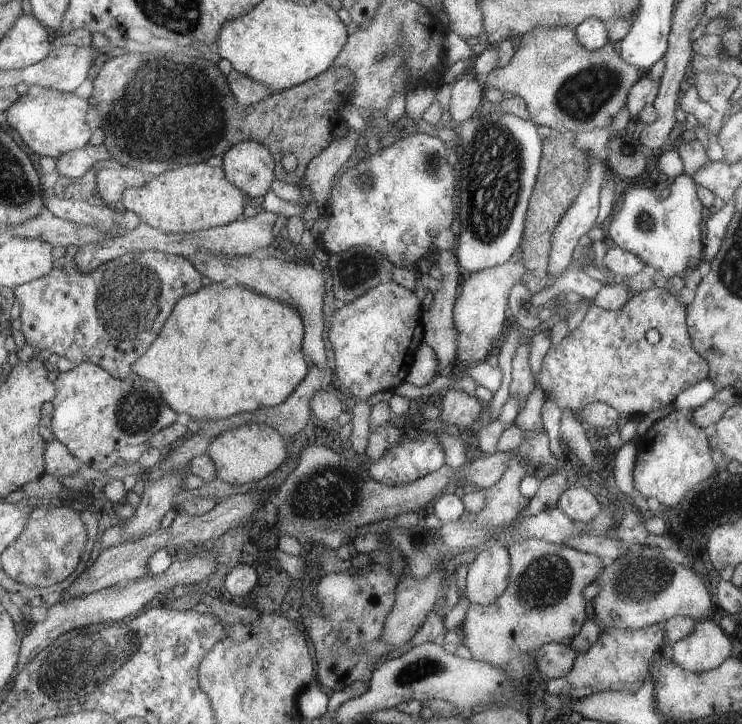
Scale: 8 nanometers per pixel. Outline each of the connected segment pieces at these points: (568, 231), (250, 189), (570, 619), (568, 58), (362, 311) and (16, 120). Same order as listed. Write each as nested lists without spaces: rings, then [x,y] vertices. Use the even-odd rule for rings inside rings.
[[[587,152],[587,154],[589,154],[588,158],[590,162],[588,178],[582,186],[580,194],[577,196],[576,200],[572,202],[571,208],[563,214],[560,218],[559,224],[557,224],[556,228],[553,229],[552,232],[551,248],[548,252],[548,263],[546,266],[545,286],[547,287],[552,286],[555,279],[559,278],[559,275],[563,270],[571,266],[571,254],[573,252],[573,248],[577,245],[578,238],[581,235],[585,235],[586,232],[592,228],[591,226],[593,226],[595,216],[597,216],[597,208],[599,208],[599,188],[603,177],[603,164],[601,164],[600,160],[593,156],[591,152]]]
[[[239,141],[221,155],[221,168],[225,178],[247,196],[263,197],[274,181],[271,155],[261,143]]]
[[[535,537],[524,538],[518,543],[507,546],[510,560],[510,571],[505,590],[493,604],[487,606],[470,603],[465,611],[465,618],[460,626],[462,646],[467,648],[470,658],[494,664],[505,673],[509,680],[519,680],[531,674],[534,668],[532,652],[541,645],[550,642],[569,645],[571,637],[579,632],[585,618],[585,602],[581,590],[594,581],[597,573],[603,568],[599,557],[582,553],[559,543],[548,543]]]
[[[539,27],[516,39],[516,49],[507,64],[479,78],[483,88],[491,86],[523,99],[528,120],[538,128],[580,133],[609,127],[611,118],[624,108],[628,90],[641,77],[637,67],[621,60],[611,49],[588,51],[577,41],[572,29]]]
[[[389,280],[370,288],[349,304],[337,305],[336,311],[330,318],[331,325],[327,331],[327,340],[334,354],[333,371],[343,386],[350,390],[354,400],[365,401],[371,394],[387,389],[393,390],[398,384],[404,382],[409,358],[413,358],[413,352],[421,344],[421,336],[423,336],[422,308],[417,297],[415,292]]]
[[[35,85],[29,86],[20,100],[6,110],[6,121],[35,153],[41,157],[58,159],[69,151],[89,146],[93,132],[87,125],[87,112],[92,107],[90,99],[84,99],[76,93],[64,93]]]

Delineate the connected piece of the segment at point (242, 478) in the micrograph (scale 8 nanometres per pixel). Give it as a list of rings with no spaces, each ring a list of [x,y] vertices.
[[[262,423],[243,424],[218,434],[206,450],[207,456],[216,468],[216,478],[227,484],[245,484],[259,480],[273,472],[285,460],[285,444],[282,436]]]

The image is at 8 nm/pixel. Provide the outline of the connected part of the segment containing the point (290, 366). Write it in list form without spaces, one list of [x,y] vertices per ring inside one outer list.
[[[220,280],[212,281],[209,286],[180,298],[156,340],[131,366],[131,372],[156,384],[176,414],[185,412],[193,420],[219,420],[264,406],[280,405],[307,376],[303,336],[304,325],[294,307],[241,285],[223,288]]]

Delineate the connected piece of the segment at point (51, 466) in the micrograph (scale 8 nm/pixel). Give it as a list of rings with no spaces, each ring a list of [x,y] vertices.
[[[57,438],[48,442],[45,462],[46,472],[60,481],[65,480],[67,476],[77,475],[83,466],[80,458],[77,458],[69,447]]]

